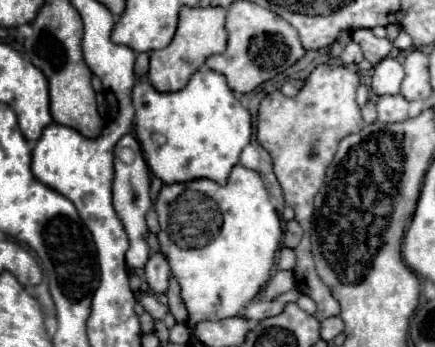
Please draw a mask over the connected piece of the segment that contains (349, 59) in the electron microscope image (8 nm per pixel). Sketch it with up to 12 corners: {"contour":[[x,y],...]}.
{"contour":[[348,42],[340,58],[346,66],[364,60],[356,42]]}

